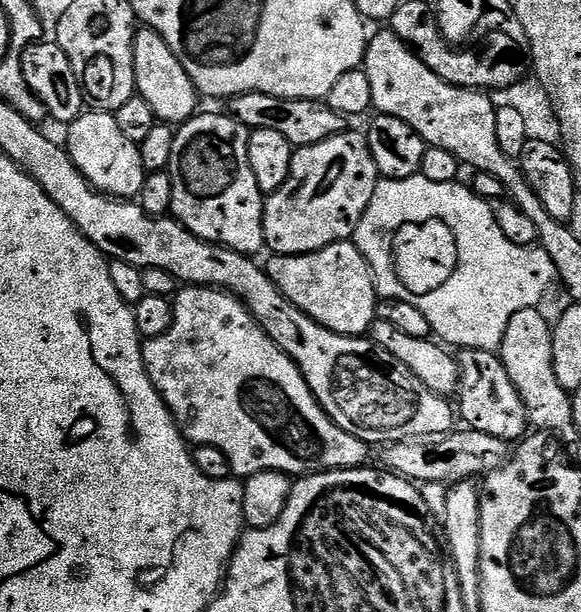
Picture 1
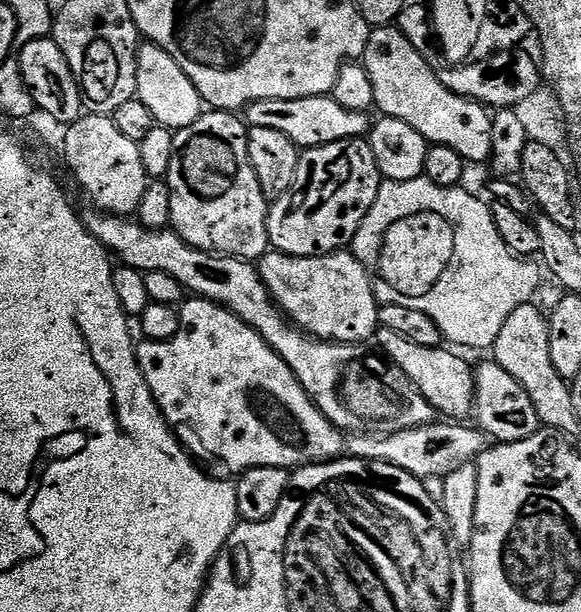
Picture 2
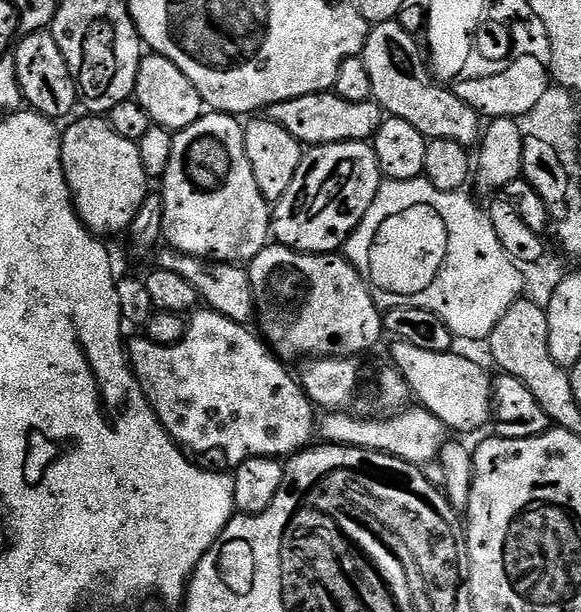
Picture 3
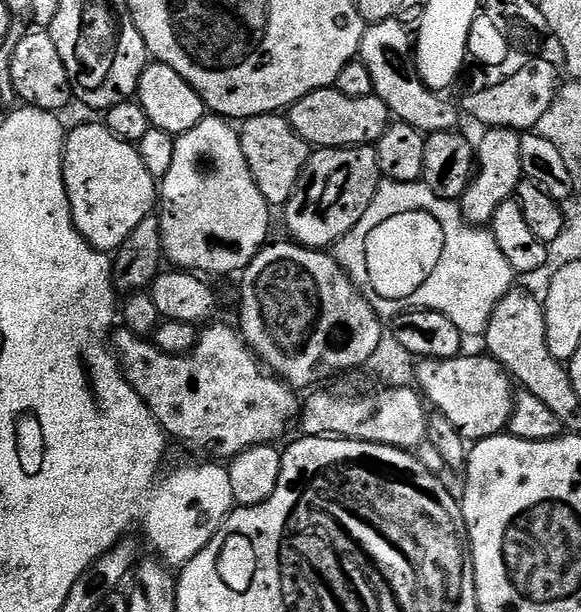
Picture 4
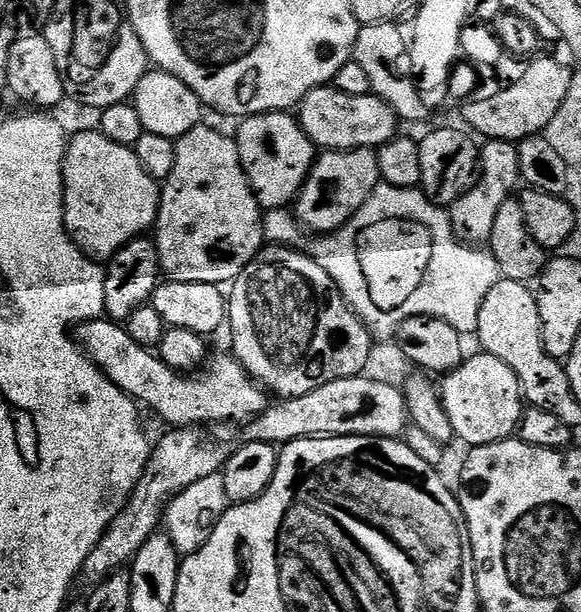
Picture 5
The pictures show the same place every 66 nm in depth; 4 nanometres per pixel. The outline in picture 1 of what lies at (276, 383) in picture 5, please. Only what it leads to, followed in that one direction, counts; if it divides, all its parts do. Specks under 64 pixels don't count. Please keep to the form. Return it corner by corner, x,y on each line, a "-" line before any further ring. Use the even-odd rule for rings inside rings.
343,240
301,256
269,255
266,271
278,290
314,322
343,336
364,336
376,319
376,283
355,243

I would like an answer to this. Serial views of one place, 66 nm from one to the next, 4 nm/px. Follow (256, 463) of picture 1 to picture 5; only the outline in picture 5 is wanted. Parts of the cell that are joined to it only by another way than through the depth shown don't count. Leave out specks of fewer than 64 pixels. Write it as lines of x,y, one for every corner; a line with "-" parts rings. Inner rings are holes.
107,318
88,320
75,329
74,336
84,355
104,369
106,378
110,378
114,386
121,388
145,409
148,407
157,412
172,428
224,426
236,422
232,420
247,422
255,420
269,407
265,389
231,354
213,355
203,370
185,374
173,370
153,349
138,346
123,323

